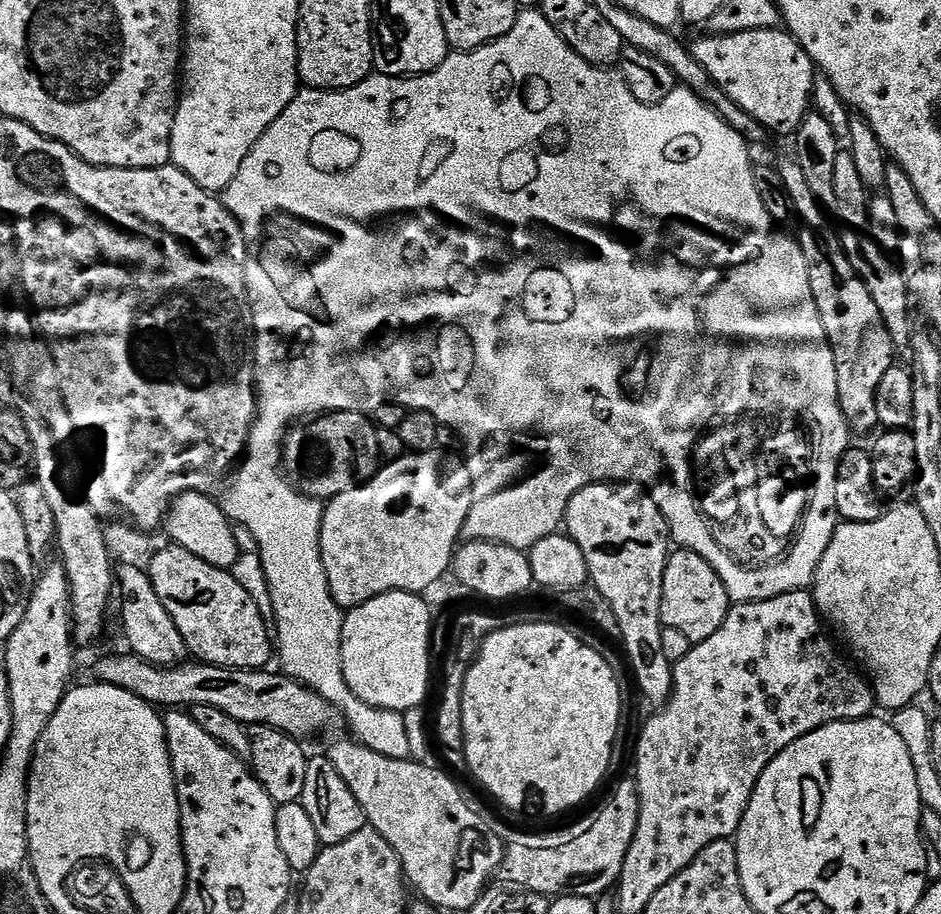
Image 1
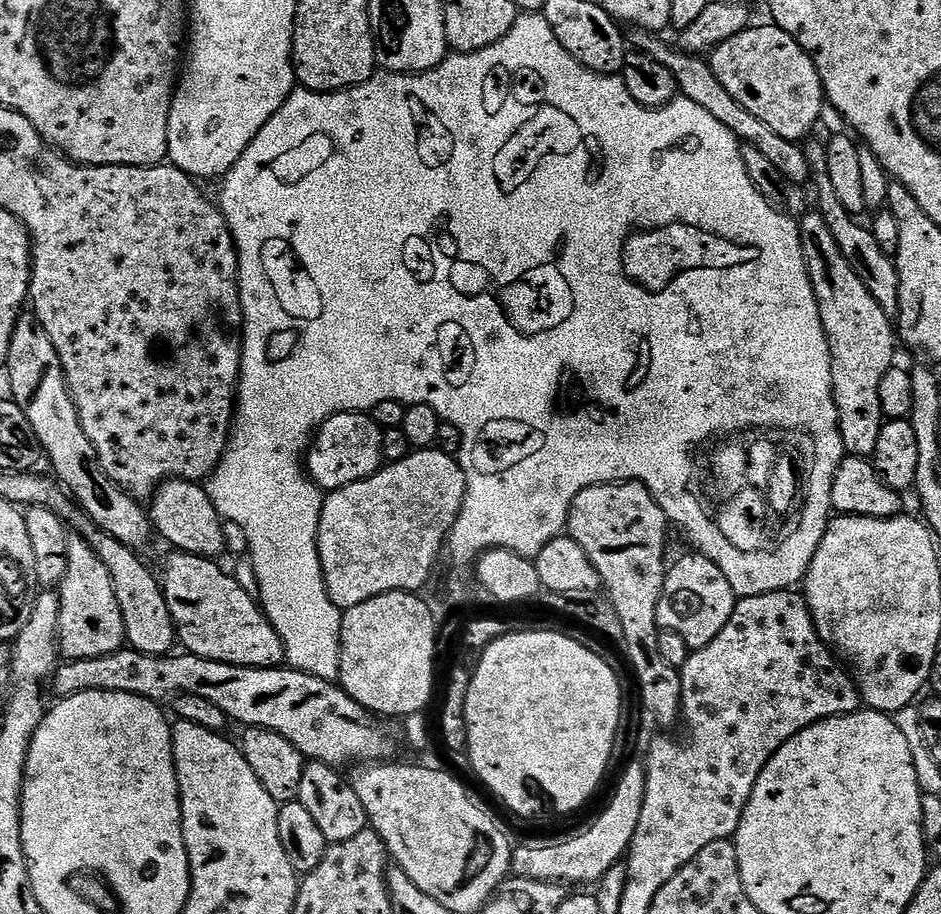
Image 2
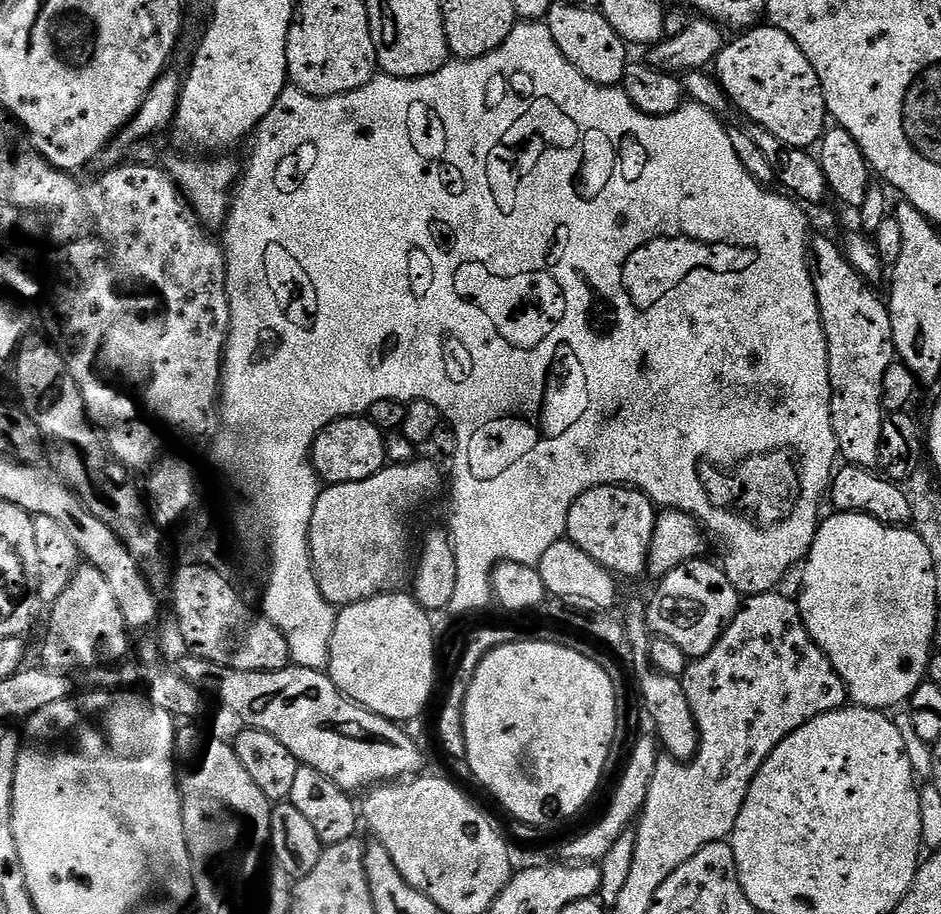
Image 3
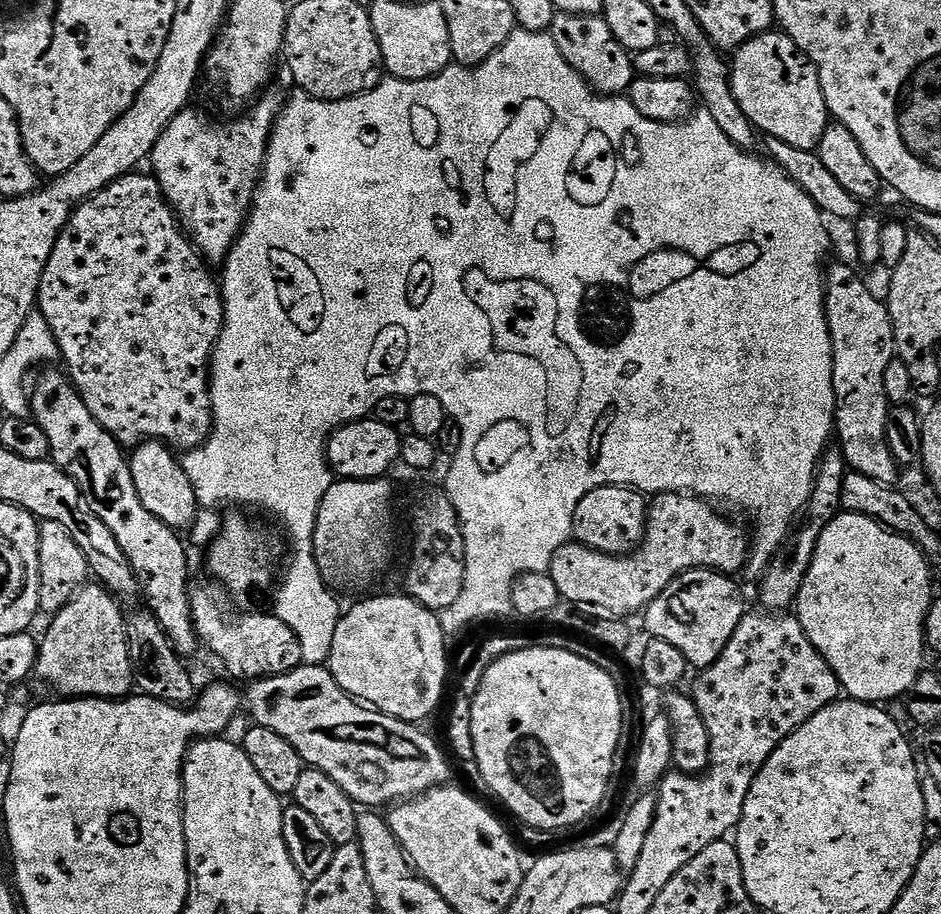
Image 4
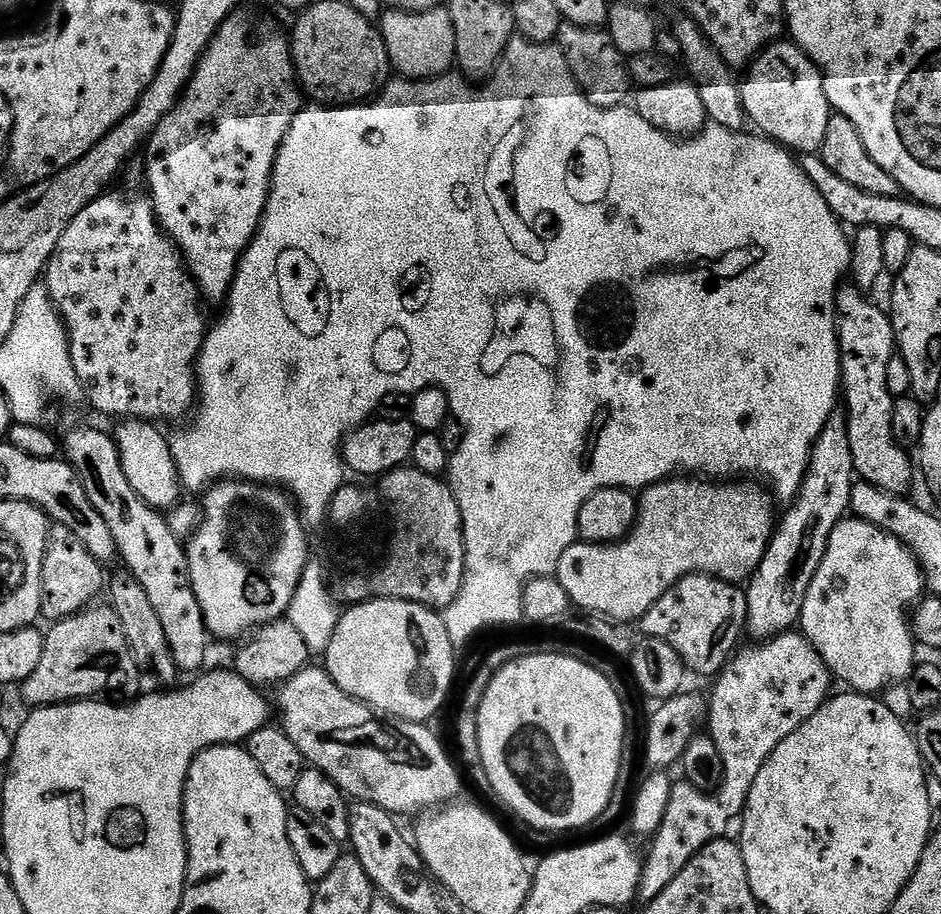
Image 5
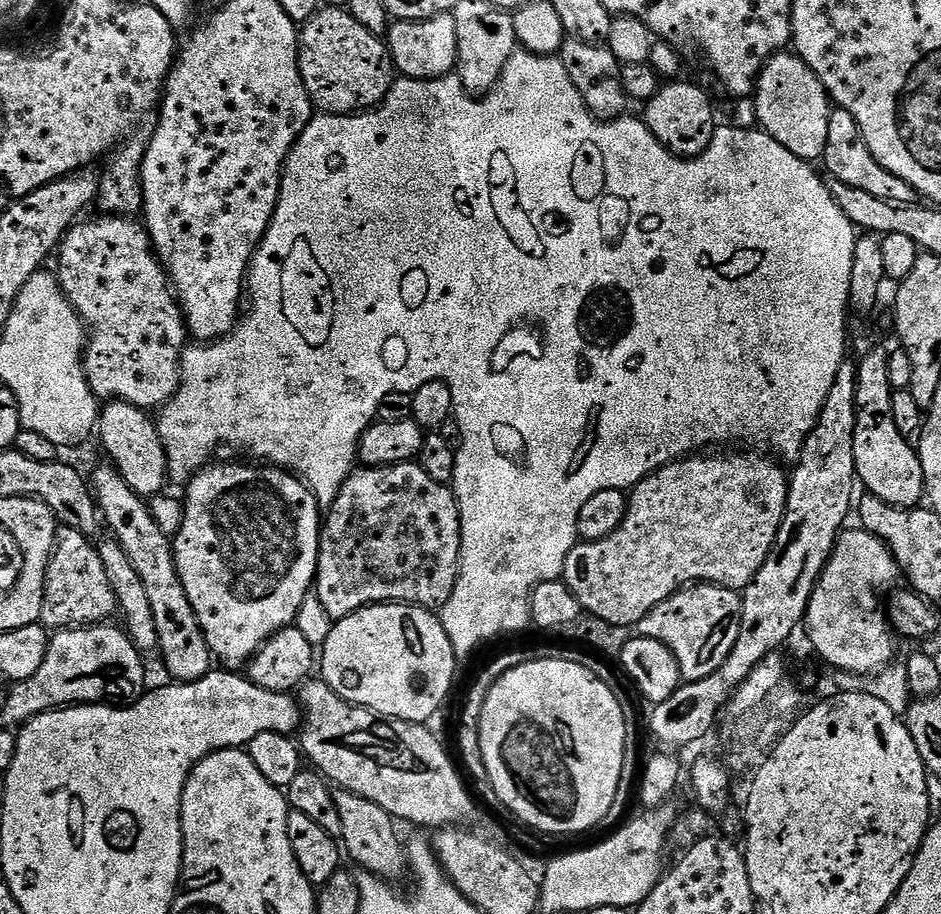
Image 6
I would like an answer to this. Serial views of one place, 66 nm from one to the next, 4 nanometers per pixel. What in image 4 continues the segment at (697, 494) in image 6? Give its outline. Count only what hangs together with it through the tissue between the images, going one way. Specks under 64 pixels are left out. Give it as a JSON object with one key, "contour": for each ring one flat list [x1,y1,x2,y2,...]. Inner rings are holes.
{"contour":[[662,492,648,505,648,525,644,531,644,540,636,551,629,552,626,556,611,556,575,542,563,544,554,554,550,569,554,586,558,586,558,594,569,604,587,606,616,618,632,618,635,612,643,613,654,602,654,598,658,598,658,594,662,594,662,590,666,590,666,586,670,586,670,582,674,582,674,578,678,578,682,572,692,568,713,568,715,572,736,574,748,562,749,533,744,533,738,525,731,524,712,508,715,507,699,496]]}

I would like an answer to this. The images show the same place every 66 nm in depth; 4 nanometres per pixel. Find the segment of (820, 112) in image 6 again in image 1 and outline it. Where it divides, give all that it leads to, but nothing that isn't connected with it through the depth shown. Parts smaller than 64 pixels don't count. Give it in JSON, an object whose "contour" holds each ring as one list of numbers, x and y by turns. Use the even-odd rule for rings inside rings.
{"contour":[[763,28,746,30,742,34,704,34,701,40,691,41,690,51,710,74,710,78,746,114,750,114,769,133,788,132,794,134,801,122,807,118,812,104,812,87,818,81,818,72,811,58,787,30]]}

